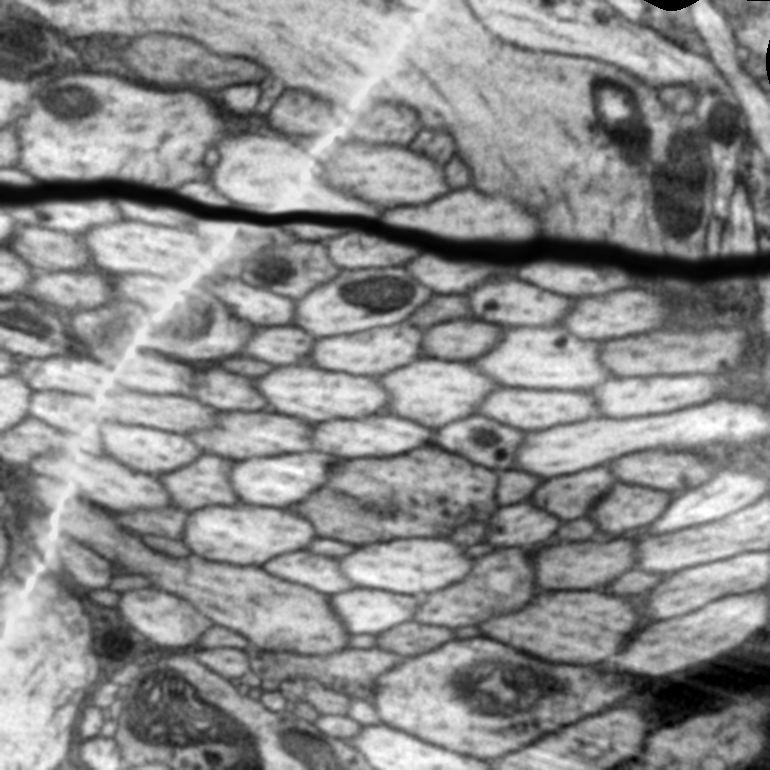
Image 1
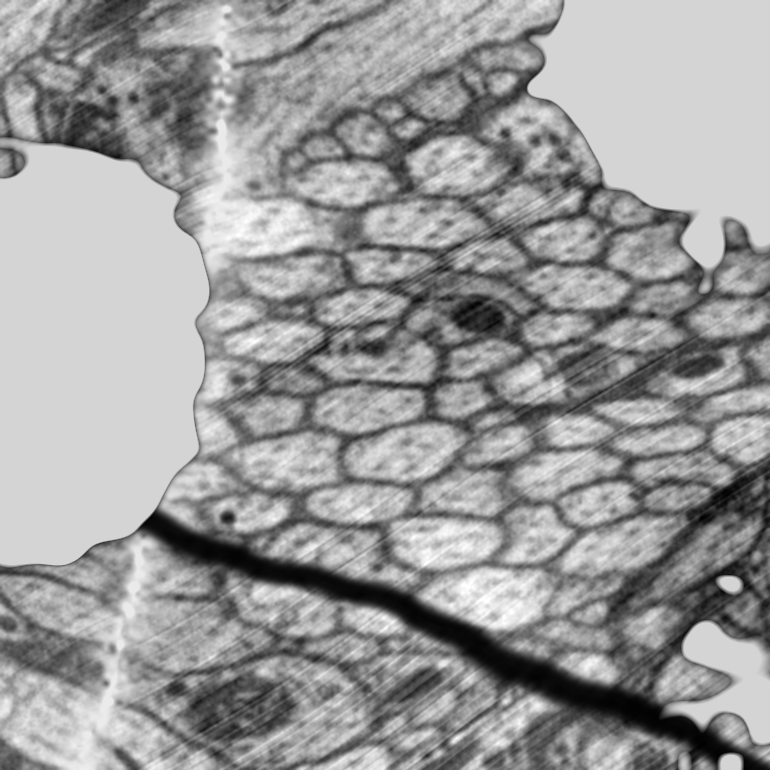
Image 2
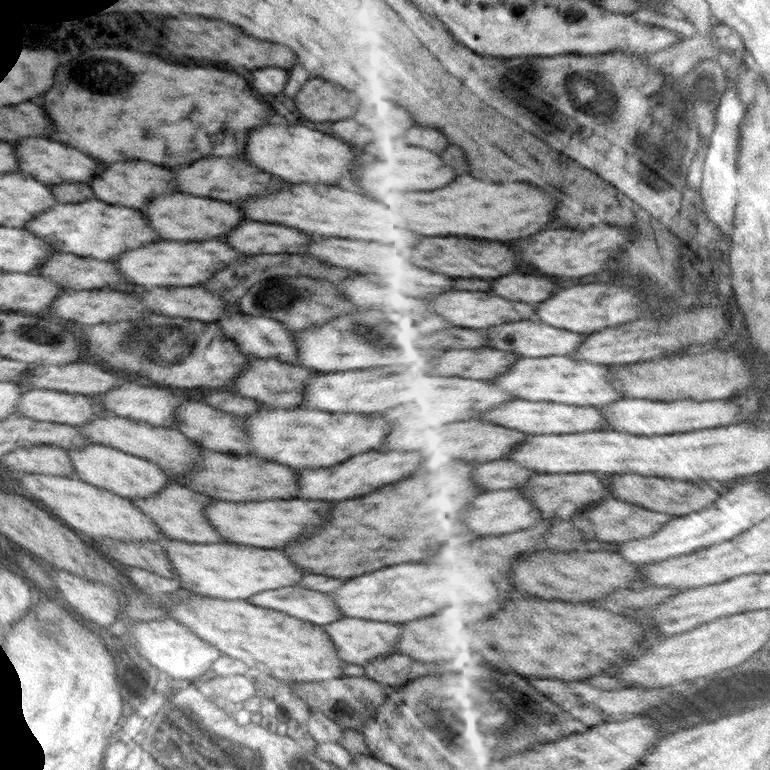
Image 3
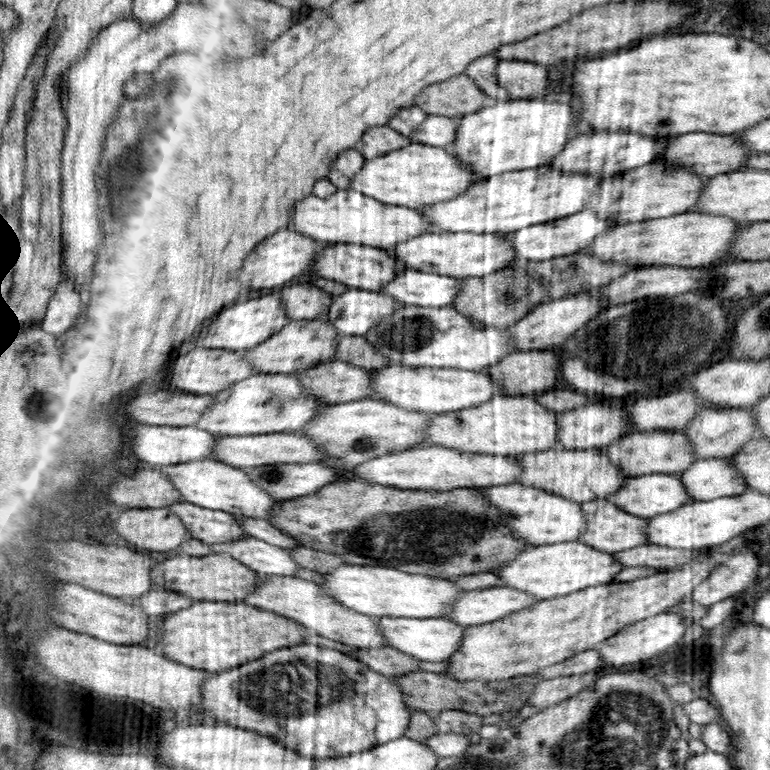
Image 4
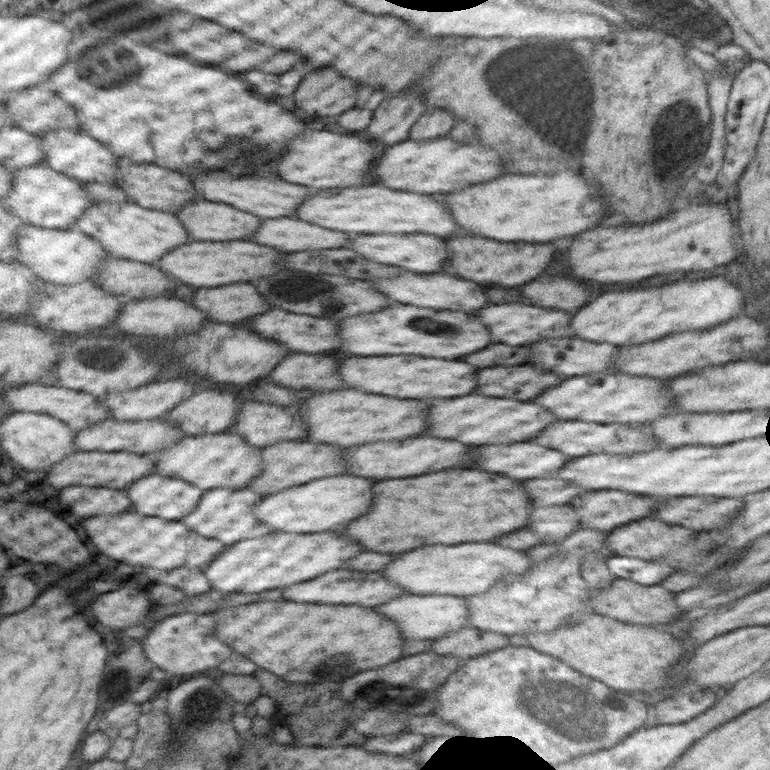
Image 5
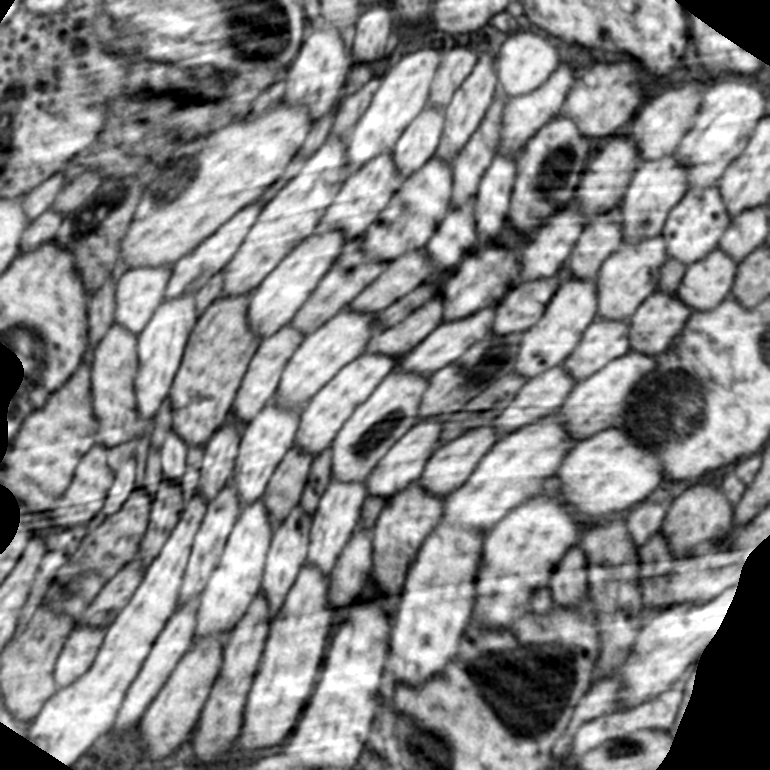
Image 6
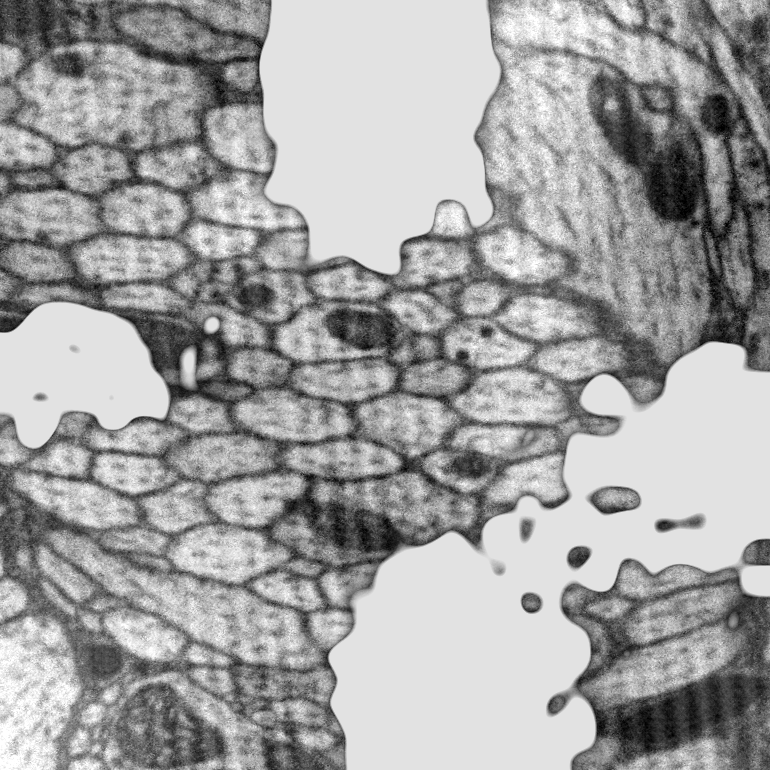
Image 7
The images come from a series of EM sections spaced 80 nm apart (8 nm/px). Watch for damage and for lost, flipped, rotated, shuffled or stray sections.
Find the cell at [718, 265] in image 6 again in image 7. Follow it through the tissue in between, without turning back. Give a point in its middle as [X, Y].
[8, 146]

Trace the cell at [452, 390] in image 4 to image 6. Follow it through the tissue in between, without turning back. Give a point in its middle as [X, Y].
[328, 409]

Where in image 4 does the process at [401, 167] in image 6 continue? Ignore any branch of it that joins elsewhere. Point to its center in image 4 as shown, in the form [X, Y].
[646, 497]

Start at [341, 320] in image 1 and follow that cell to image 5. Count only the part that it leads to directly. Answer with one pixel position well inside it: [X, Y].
[437, 334]

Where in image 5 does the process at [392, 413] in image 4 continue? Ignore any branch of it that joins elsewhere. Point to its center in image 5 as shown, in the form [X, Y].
[482, 421]

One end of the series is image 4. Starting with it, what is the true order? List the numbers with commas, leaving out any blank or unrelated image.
4, 7, 1, 3, 2, 5, 6

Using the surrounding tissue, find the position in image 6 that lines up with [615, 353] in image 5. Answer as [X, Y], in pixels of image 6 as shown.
[279, 583]

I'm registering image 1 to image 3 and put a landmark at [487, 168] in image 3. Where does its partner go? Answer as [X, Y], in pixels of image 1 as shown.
[498, 173]

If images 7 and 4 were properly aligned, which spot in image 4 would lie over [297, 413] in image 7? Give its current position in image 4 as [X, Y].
[478, 425]

